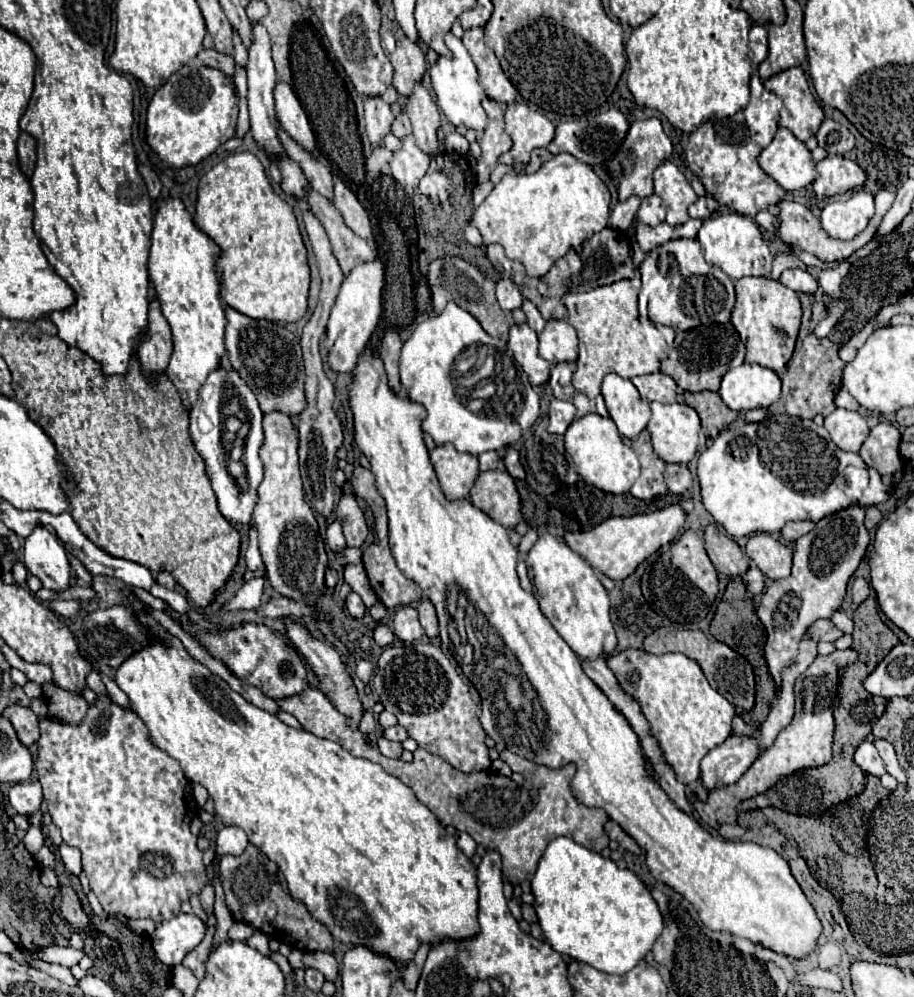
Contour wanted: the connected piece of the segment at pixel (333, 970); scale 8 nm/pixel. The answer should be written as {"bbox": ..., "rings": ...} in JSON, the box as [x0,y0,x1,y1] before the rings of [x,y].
{"bbox":[301,952,339,980],"rings":[[[307,952],[301,962],[305,962],[305,966],[311,966],[323,972],[327,980],[335,980],[339,974],[339,964],[329,952]]]}

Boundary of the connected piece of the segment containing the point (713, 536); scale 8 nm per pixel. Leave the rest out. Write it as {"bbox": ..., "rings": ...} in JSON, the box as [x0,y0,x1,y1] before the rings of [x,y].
{"bbox":[705,524,751,576],"rings":[[[709,524],[705,530],[705,550],[723,576],[741,576],[749,570],[751,560],[741,552],[739,544],[727,536],[717,524]]]}

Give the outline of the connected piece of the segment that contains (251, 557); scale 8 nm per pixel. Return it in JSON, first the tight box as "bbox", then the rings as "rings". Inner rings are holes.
{"bbox":[245,524,263,572],"rings":[[[251,524],[251,528],[249,528],[249,546],[245,550],[245,562],[247,562],[247,568],[255,568],[255,572],[259,568],[263,568],[261,554],[259,554],[259,548],[257,548],[257,530],[255,530],[255,524]]]}

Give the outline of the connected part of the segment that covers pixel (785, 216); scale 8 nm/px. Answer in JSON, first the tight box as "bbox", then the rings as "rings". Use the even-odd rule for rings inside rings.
{"bbox":[777,190,895,262],"rings":[[[881,190],[881,192],[875,196],[877,212],[875,212],[875,216],[871,218],[869,226],[867,226],[861,234],[857,234],[853,240],[847,240],[847,242],[843,242],[843,240],[835,240],[835,238],[829,238],[829,236],[825,234],[825,230],[821,228],[819,218],[811,212],[809,206],[799,204],[799,202],[795,202],[795,200],[783,200],[783,202],[779,204],[779,208],[781,208],[781,214],[779,214],[781,226],[779,226],[777,236],[779,236],[779,240],[781,240],[783,244],[787,244],[787,246],[797,246],[797,248],[801,248],[801,250],[807,250],[807,252],[815,254],[819,260],[825,260],[825,262],[829,262],[829,260],[841,260],[841,258],[849,258],[855,250],[859,250],[861,246],[865,246],[865,244],[873,238],[873,234],[877,232],[877,228],[879,228],[883,216],[885,216],[887,210],[891,208],[893,200],[895,200],[895,194],[891,194],[891,192],[887,192],[887,190]]]}

